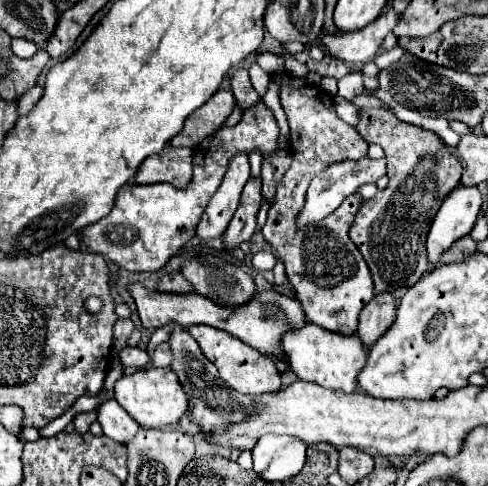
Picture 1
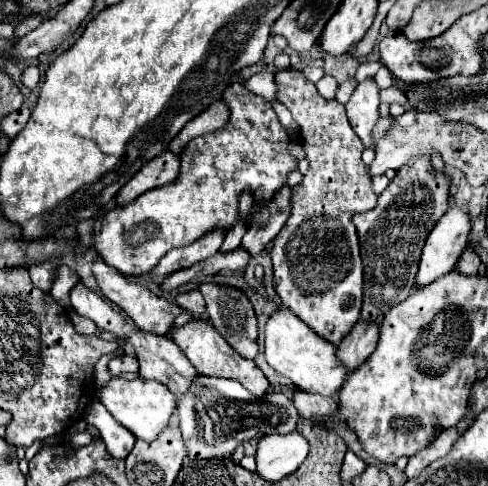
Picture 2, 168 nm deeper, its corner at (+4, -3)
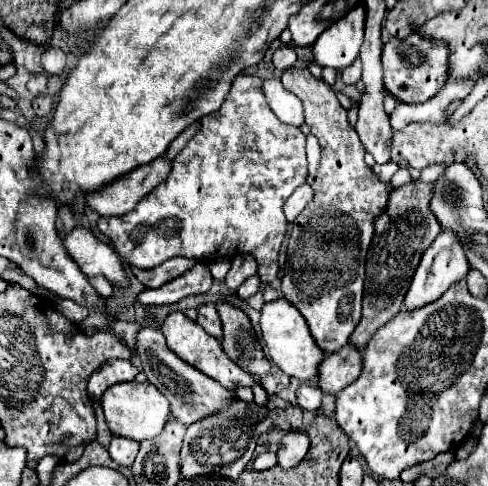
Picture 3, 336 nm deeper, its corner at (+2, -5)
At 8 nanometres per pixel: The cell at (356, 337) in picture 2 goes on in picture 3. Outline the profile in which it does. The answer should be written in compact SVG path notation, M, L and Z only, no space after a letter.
M345 345L341 351L337 351L337 355L327 355L319 363L317 387L323 393L339 393L359 377L363 367L361 359L361 351L357 351L353 345Z

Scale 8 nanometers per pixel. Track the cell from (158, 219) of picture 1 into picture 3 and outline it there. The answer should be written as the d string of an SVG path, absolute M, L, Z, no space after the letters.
M237 75L221 109L199 119L201 129L173 159L173 167L165 183L147 193L133 211L121 217L99 219L99 231L107 237L107 241L127 265L151 269L173 257L187 257L209 265L215 257L221 255L221 251L223 259L235 257L235 253L249 253L259 265L257 275L263 283L271 283L277 277L277 257L287 233L283 205L287 197L307 179L305 133L299 127L285 125L275 117L265 101L261 87L263 79L257 75Z

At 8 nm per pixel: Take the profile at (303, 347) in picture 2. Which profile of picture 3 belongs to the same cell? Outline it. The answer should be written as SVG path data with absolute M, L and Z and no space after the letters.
M281 297L275 301L263 303L261 331L263 331L265 345L269 349L269 357L275 361L275 365L283 373L287 373L289 377L297 377L301 381L315 381L317 379L317 363L321 363L323 353L319 351L319 347L315 347L303 315L287 299Z

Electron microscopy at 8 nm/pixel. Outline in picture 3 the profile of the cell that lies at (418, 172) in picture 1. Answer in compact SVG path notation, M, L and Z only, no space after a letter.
M405 183L403 187L393 191L393 195L389 195L385 215L377 219L377 233L367 253L363 317L349 339L349 343L357 349L363 349L373 333L401 311L407 287L413 279L421 255L441 233L441 225L437 223L437 219L433 219L433 213L429 211L429 195L433 195L433 191L429 191L429 183Z

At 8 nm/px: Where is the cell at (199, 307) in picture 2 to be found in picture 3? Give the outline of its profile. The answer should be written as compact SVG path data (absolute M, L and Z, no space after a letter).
M211 303L201 305L201 307L199 307L197 323L199 323L211 337L215 337L215 339L221 341L221 337L223 337L223 329L221 329L221 319L219 319L219 315L217 315L215 305L211 305Z

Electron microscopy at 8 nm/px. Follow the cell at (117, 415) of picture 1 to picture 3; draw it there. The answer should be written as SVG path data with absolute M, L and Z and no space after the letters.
M113 437L111 445L109 445L109 455L115 463L119 465L127 465L131 467L135 461L135 455L139 451L139 443L131 441L131 439L121 439L121 437Z

